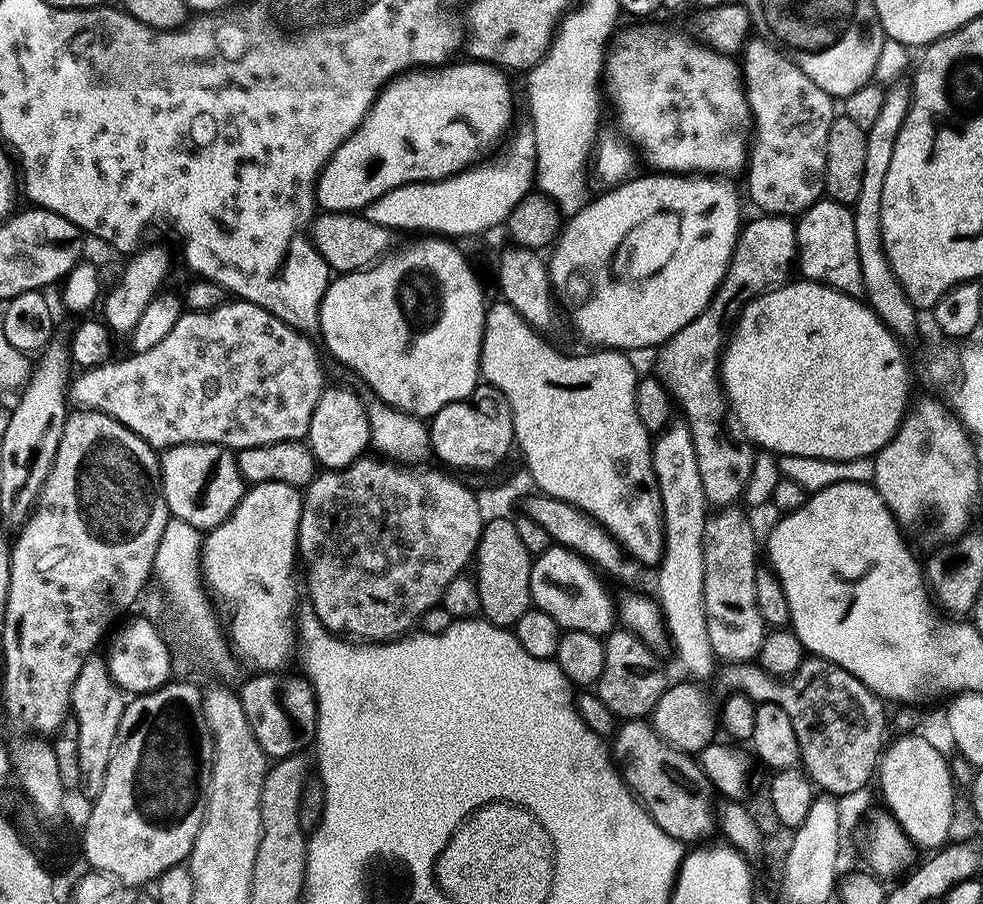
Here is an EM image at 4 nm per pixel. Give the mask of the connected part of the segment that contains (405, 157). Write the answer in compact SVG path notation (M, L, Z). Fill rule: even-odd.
M483 62L456 63L401 72L380 89L372 109L365 114L363 122L350 134L350 138L338 146L314 185L316 203L324 212L359 213L379 196L385 196L403 184L444 180L455 172L471 168L485 155L483 152L499 138L512 112L512 92L504 77L507 75L501 69Z

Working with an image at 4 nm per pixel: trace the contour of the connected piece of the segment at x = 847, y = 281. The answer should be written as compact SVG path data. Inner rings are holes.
M821 198L801 213L796 222L797 263L800 274L818 284L838 289L848 296L861 297L864 283L858 263L853 214L849 205Z

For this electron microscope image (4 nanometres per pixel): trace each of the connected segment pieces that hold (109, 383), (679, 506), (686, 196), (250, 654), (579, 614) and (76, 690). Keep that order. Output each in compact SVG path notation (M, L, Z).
M229 299L223 304L214 306L205 312L181 311L174 326L162 342L150 346L145 352L132 352L125 360L113 359L111 362L99 364L94 368L81 371L80 377L73 379L70 384L70 400L73 405L89 412L105 412L110 418L122 422L138 438L142 438L151 448L163 450L179 444L220 444L223 448L239 450L248 447L264 447L272 443L284 443L287 440L303 441L310 430L310 418L314 418L314 406L318 406L318 398L326 387L324 368L316 357L316 348L311 344L305 333L292 328L282 318L274 318L270 310L262 306L254 306L254 302Z
M683 422L671 424L655 437L652 446L652 469L664 511L664 544L658 563L660 573L656 576L655 595L670 644L672 640L681 666L693 681L704 682L708 675L713 675L718 664L704 609L704 527L710 515L710 505L702 490L702 474L698 474L698 458L694 454L688 425Z
M653 171L652 176L633 175L624 181L604 190L597 200L589 199L580 212L571 216L563 225L554 247L551 249L552 258L547 261L548 274L555 299L559 301L572 315L576 323L576 332L584 340L589 340L589 345L599 346L604 350L633 350L632 348L652 348L665 344L686 322L694 322L702 310L712 301L712 296L718 290L722 278L728 269L728 263L736 249L736 239L740 236L742 219L740 220L740 196L732 184L727 184L727 179L716 174L677 174L674 172Z
M280 481L253 483L224 523L211 529L202 540L200 570L203 587L224 603L224 612L228 615L226 640L235 659L239 663L241 660L249 664L257 673L287 669L284 667L294 660L298 648L296 568L298 572L301 503L302 492L299 487Z
M549 546L545 552L539 553L532 562L532 569L530 570L532 603L546 614L550 614L550 618L554 618L554 622L558 622L561 630L585 632L603 637L613 631L612 619L614 621L617 619L618 608L615 603L612 605L612 596L608 593L607 586L596 576L600 577L597 569L579 553L561 546Z
M100 654L89 656L82 670L78 670L78 678L74 678L70 693L70 716L78 722L80 788L88 798L95 798L102 790L106 766L110 766L110 754L114 750L114 738L118 734L118 722L122 722L125 703L125 693L114 682L107 659Z

